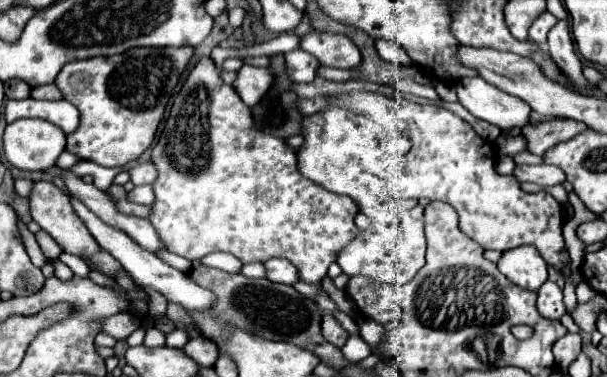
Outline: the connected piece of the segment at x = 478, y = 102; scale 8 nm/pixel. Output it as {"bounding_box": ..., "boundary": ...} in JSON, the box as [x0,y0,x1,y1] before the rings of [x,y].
{"bounding_box":[457,77,529,129],"boundary":[[[481,77],[461,79],[457,83],[459,103],[477,119],[499,129],[523,127],[529,123],[529,107],[519,97],[499,91]]]}

